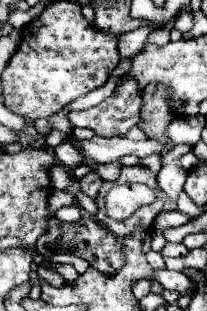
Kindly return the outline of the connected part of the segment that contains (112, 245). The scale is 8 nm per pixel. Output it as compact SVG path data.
M50 218L46 234L42 234L36 242L36 250L44 258L50 258L52 254L60 252L80 256L88 262L94 262L90 266L98 268L104 274L114 274L122 266L122 244L116 240L116 236L112 236L112 232L108 232L94 218L80 218L78 222L62 222L58 218Z

